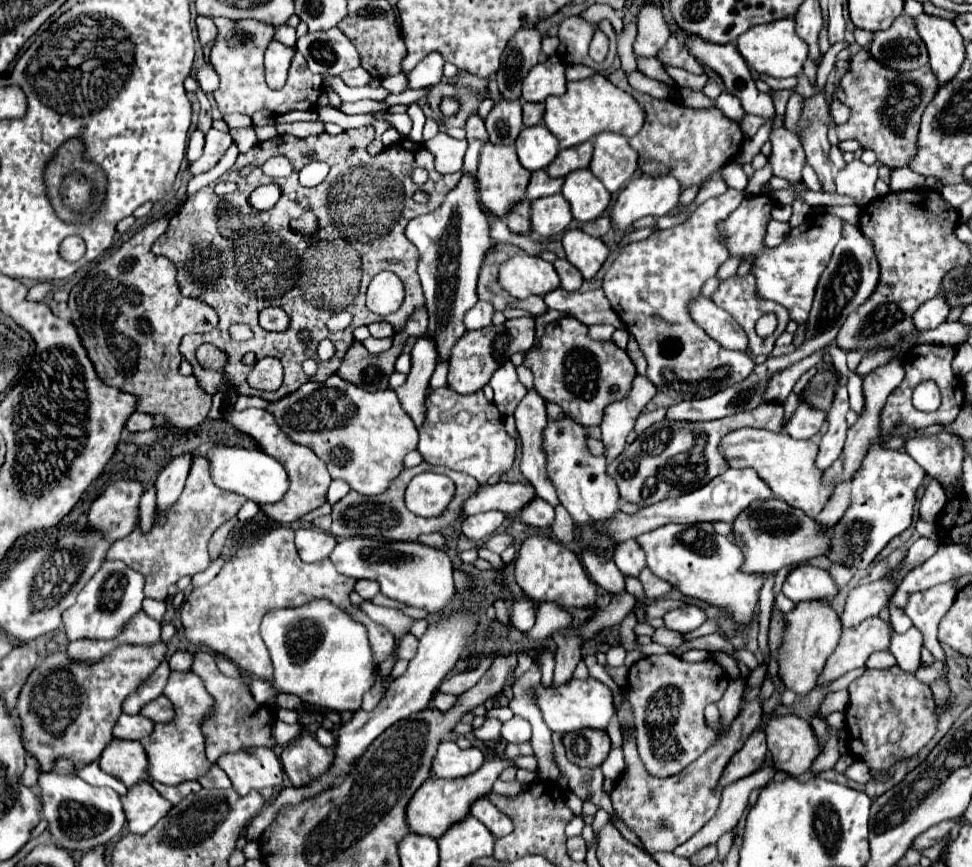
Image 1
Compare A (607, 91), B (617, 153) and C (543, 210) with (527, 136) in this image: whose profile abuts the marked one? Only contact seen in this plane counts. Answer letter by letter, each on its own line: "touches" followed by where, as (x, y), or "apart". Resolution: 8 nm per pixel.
A: touches (553, 133)
B: apart
C: apart

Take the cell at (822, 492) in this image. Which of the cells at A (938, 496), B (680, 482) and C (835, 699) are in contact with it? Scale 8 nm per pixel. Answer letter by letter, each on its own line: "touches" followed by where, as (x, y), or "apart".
A: apart
B: touches (739, 429)
C: apart

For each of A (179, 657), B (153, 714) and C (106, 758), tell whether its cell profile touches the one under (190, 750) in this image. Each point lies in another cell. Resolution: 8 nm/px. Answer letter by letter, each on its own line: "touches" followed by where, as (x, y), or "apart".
A: touches (181, 670)
B: touches (172, 709)
C: touches (147, 760)

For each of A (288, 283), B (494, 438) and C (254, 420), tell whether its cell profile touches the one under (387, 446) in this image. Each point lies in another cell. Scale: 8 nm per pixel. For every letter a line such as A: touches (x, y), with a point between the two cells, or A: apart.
A: touches (277, 399)
B: touches (418, 438)
C: touches (290, 437)

